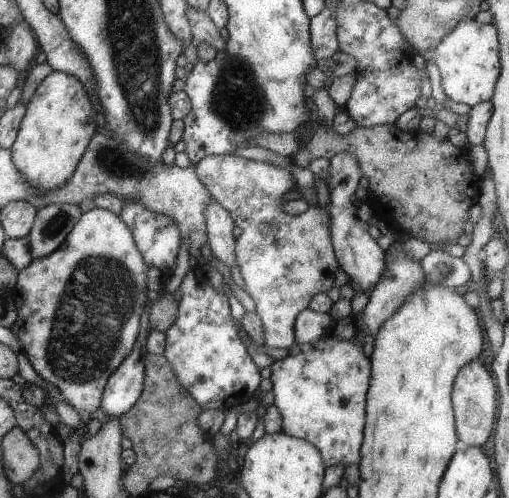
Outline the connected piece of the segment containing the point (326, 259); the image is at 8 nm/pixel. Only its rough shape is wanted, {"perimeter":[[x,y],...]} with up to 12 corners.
{"perimeter":[[211,155],[194,167],[243,230],[237,262],[264,345],[340,268],[331,215],[287,214],[292,171]]}

